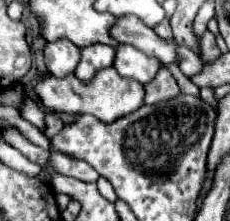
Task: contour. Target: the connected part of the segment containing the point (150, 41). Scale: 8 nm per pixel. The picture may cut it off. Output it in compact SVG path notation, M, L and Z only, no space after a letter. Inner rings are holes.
M137 17L117 19L115 29L111 33L119 43L137 45L137 49L143 49L145 53L159 57L165 65L171 65L171 63L179 65L179 55L177 55L179 43L175 39L171 41L161 39L151 27L143 25L143 21L139 21Z

